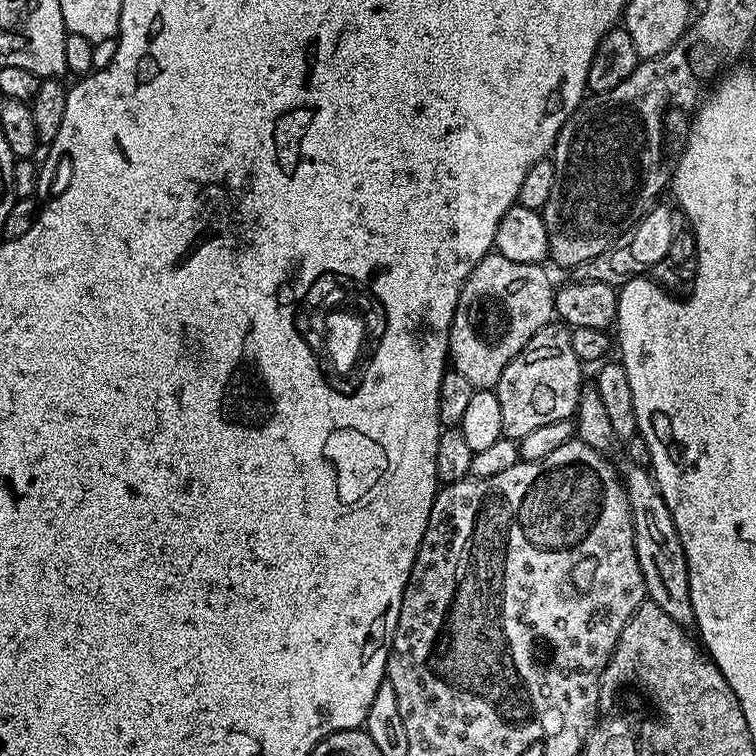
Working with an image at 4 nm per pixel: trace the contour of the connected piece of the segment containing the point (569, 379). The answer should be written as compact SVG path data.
M549 322L545 328L532 335L524 351L519 352L502 370L502 378L498 378L494 391L498 406L502 406L502 433L507 439L519 442L526 434L530 434L530 430L538 430L538 426L546 426L546 422L569 419L575 413L582 399L582 365L574 354L574 346L570 346L571 337L571 331L563 323Z

